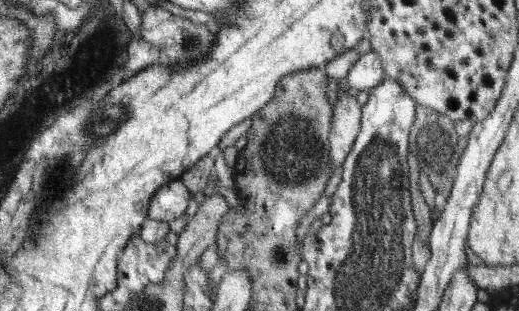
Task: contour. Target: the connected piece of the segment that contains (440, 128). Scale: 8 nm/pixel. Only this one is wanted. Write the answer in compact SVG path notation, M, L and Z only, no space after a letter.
M423 105L416 106L416 120L408 137L408 149L417 158L418 168L427 174L434 190L442 198L449 196L456 175L456 168L460 158L457 153L457 141L460 138L455 132L454 123L445 114L441 114Z

